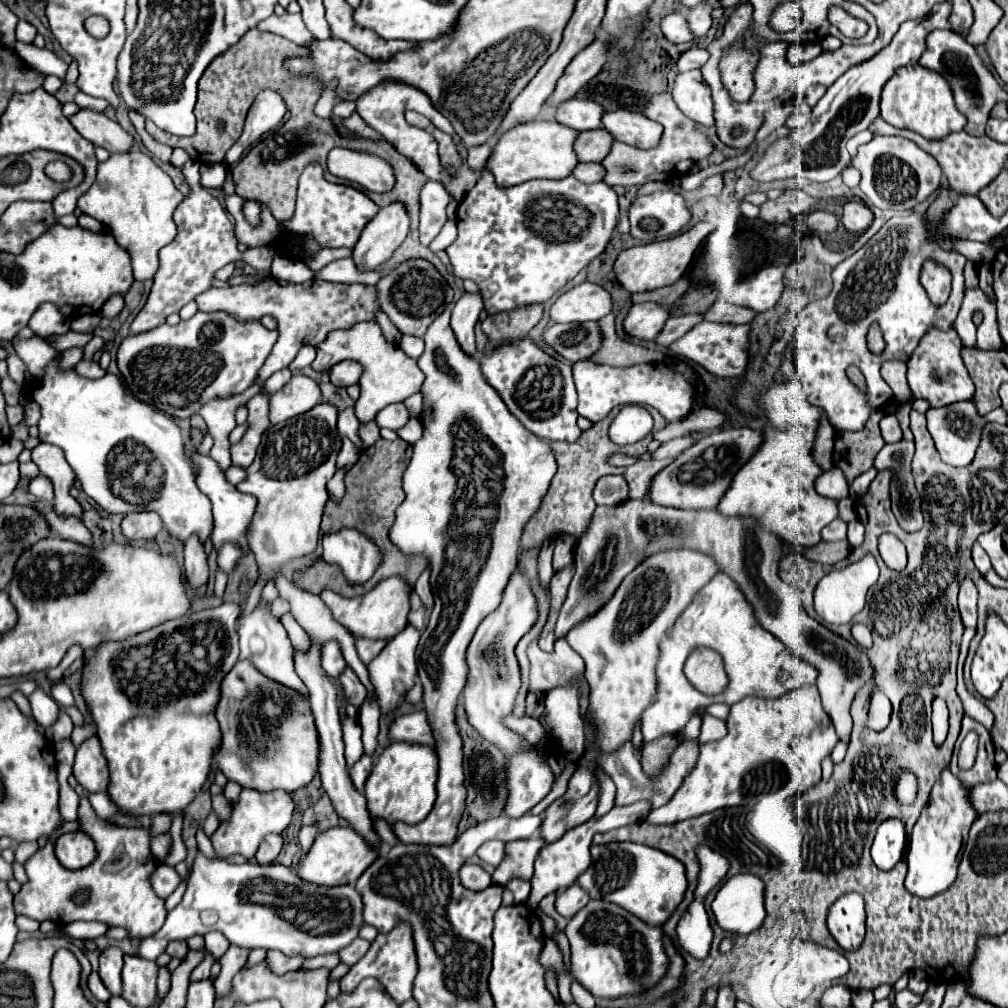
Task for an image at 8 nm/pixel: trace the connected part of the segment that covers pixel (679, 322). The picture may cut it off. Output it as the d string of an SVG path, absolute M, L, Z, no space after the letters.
M686 314L686 316L678 316L678 318L668 318L664 328L660 330L660 334L654 338L654 342L660 346L670 346L674 340L684 336L694 324L698 324L702 320L704 320L702 314Z

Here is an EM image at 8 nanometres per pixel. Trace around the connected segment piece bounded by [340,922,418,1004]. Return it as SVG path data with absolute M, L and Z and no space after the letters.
M402 922L392 932L376 936L366 956L358 964L354 964L350 972L342 978L340 989L342 992L352 992L360 984L360 980L372 976L386 988L388 996L394 998L394 1002L402 1004L412 998L412 982L416 978L416 970L418 970L418 964L416 964L416 952L414 952L414 942L412 942L412 928L410 924Z

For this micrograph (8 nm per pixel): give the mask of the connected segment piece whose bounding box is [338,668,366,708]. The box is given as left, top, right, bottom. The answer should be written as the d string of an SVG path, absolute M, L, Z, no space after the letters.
M346 668L342 674L340 674L340 684L344 688L344 696L346 696L346 702L352 704L352 706L360 706L366 698L366 688L362 686L362 682L358 680L358 676L352 672L352 668Z

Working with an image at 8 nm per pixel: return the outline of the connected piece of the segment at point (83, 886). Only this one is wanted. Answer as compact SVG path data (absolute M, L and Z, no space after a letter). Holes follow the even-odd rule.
M86 798L80 800L78 818L82 818L82 830L94 838L98 846L98 858L86 868L68 870L58 862L52 844L40 848L24 864L28 882L14 896L16 914L34 918L38 922L58 920L58 924L96 920L108 926L126 928L130 938L148 938L156 934L166 920L166 908L164 900L158 898L150 886L150 874L156 870L154 856L148 848L150 832L144 828L120 828L100 820ZM80 890L90 890L90 900L84 904L76 904L72 900Z

